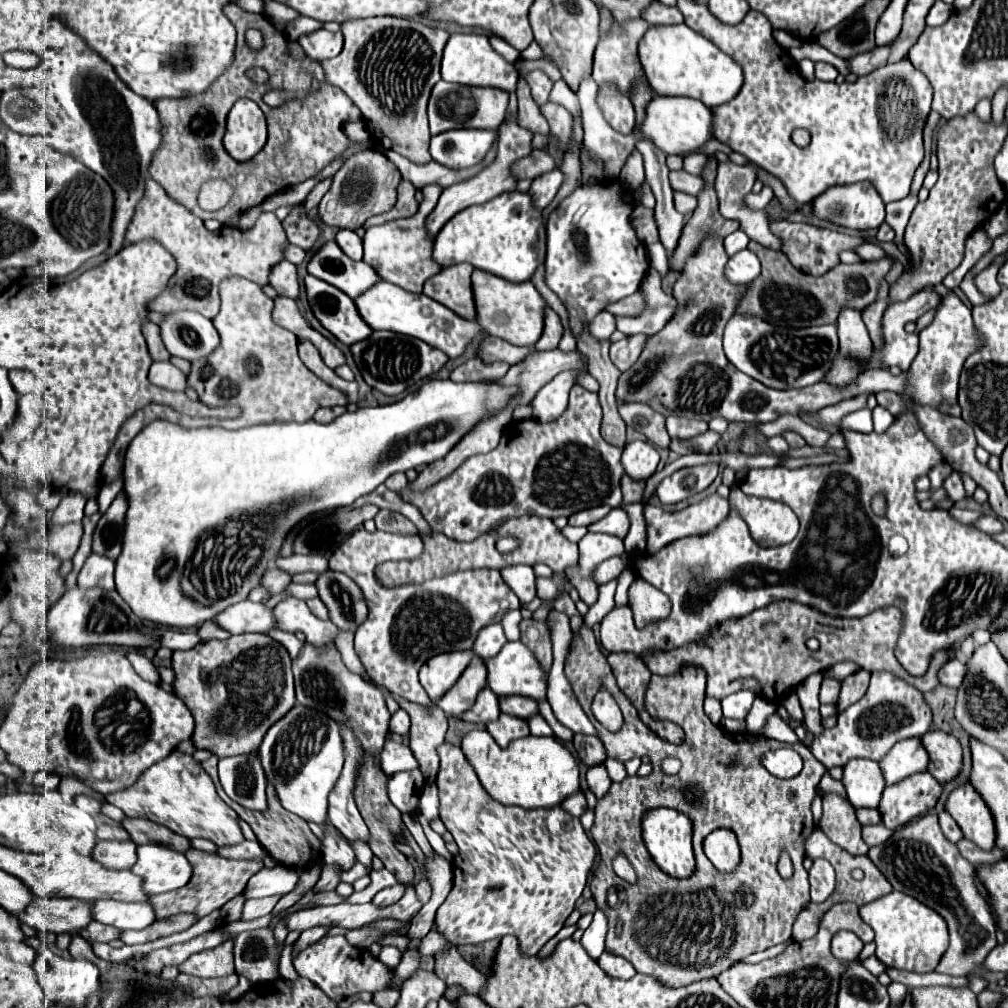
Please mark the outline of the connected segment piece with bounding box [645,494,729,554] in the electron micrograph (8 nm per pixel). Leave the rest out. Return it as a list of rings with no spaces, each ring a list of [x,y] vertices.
[[[717,494],[691,504],[689,508],[681,510],[681,512],[667,512],[661,510],[657,506],[645,506],[645,520],[647,520],[647,552],[655,554],[661,548],[665,548],[667,544],[671,544],[673,540],[679,538],[687,538],[687,536],[701,536],[705,532],[713,532],[713,528],[717,528],[717,524],[721,524],[721,520],[725,520],[729,514],[729,502],[719,498]]]

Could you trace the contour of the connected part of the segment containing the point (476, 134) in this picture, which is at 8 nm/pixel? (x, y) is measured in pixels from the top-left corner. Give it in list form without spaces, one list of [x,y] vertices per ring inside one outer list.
[[[457,128],[433,136],[429,152],[435,162],[451,166],[453,170],[463,170],[483,162],[495,140],[495,130]]]

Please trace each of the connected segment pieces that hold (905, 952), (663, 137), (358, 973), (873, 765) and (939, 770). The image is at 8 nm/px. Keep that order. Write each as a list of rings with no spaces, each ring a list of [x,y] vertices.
[[[893,890],[891,894],[869,902],[859,908],[861,918],[875,930],[875,956],[887,968],[899,968],[907,972],[933,972],[949,944],[947,920],[917,898]]]
[[[653,96],[641,132],[651,138],[665,154],[691,154],[713,140],[713,112],[693,98]]]
[[[325,936],[321,940],[317,940],[315,944],[305,948],[293,960],[293,966],[299,972],[299,976],[303,976],[303,978],[311,980],[313,984],[317,984],[335,1002],[341,1002],[343,998],[349,998],[349,996],[359,994],[359,992],[385,990],[385,986],[393,978],[393,970],[391,968],[387,968],[377,958],[373,958],[367,950],[351,946],[345,940],[345,936],[333,936],[333,938]]]
[[[853,758],[845,764],[843,784],[855,808],[877,808],[885,790],[885,776],[875,760]]]
[[[931,730],[921,736],[921,742],[931,758],[929,774],[933,774],[933,778],[937,778],[941,784],[953,782],[963,768],[963,750],[959,740],[947,732]]]

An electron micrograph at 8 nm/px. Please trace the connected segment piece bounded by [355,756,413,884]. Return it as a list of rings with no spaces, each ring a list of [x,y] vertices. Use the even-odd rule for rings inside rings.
[[[365,756],[365,766],[361,770],[361,778],[357,780],[357,786],[355,786],[355,802],[359,806],[359,812],[361,816],[365,818],[369,830],[371,830],[371,840],[369,840],[369,846],[373,850],[373,854],[377,858],[381,858],[381,862],[385,864],[387,870],[395,872],[395,876],[399,878],[401,884],[409,884],[411,878],[413,878],[413,866],[409,864],[409,860],[395,848],[395,836],[393,834],[401,834],[401,812],[393,806],[393,802],[389,800],[389,794],[387,794],[387,776],[381,772],[381,768],[377,768],[377,764]]]

